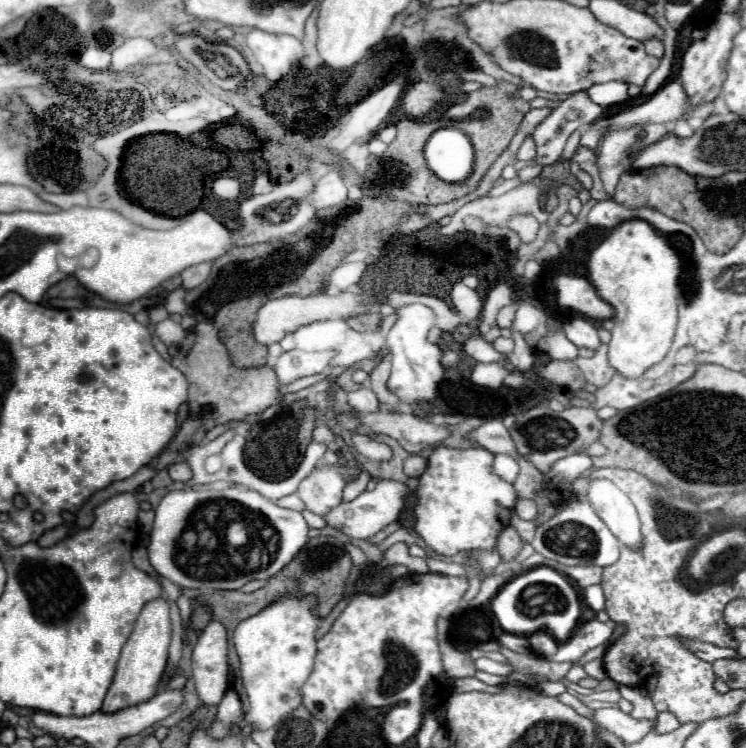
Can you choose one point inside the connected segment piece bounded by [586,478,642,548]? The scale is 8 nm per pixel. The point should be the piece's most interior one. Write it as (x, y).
(609, 502)

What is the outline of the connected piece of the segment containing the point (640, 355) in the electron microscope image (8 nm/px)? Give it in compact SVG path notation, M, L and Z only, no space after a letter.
M634 218L618 224L612 234L594 248L588 260L588 280L596 288L598 296L612 304L614 308L614 328L612 328L612 340L610 340L610 352L608 346L602 344L592 358L576 358L576 366L582 370L584 378L594 384L594 386L606 386L616 370L626 376L626 378L638 378L642 376L652 364L660 362L666 352L670 350L676 330L678 330L678 320L680 320L680 310L684 310L684 292L682 292L682 280L684 279L683 261L680 260L678 252L666 242L666 238L646 220Z

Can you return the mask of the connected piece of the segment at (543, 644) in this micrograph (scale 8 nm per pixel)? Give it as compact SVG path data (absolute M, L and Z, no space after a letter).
M538 630L538 632L530 634L528 636L528 642L530 642L532 652L536 652L542 658L550 658L552 654L558 652L558 646L560 646L546 630Z

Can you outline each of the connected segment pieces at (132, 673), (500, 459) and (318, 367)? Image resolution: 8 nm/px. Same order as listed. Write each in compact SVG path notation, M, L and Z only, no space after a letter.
M164 598L150 600L134 626L134 632L130 634L128 642L122 648L118 670L114 676L114 682L104 698L102 712L116 712L118 708L126 708L130 704L140 704L142 700L148 700L158 692L158 686L162 682L162 674L166 668L168 658L168 646L170 646L170 606Z
M496 454L494 456L494 464L492 464L492 472L496 476L500 476L502 480L514 484L516 476L518 476L518 462L512 458L512 456L506 456L506 454Z
M290 350L290 352L284 352L280 358L272 360L272 368L276 370L278 378L284 384L288 384L298 378L324 372L328 366L326 358L328 358L328 354L324 354L324 352L316 354L316 356L308 356L302 350Z

